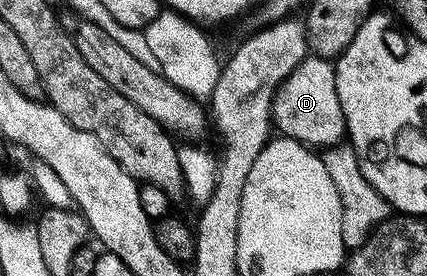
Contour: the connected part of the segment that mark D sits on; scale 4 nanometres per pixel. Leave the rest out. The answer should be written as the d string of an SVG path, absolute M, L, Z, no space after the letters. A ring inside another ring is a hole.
M307 54L275 91L271 102L271 122L284 138L297 140L312 149L344 142L347 126L345 113L341 113L341 101L337 98L334 62Z

